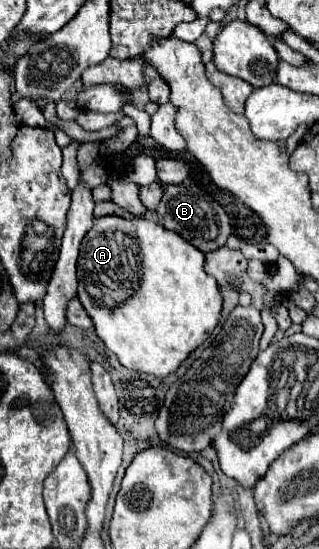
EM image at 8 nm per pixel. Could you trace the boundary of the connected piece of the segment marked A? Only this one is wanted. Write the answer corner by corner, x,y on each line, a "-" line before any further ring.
102,216
94,220
92,230
84,236
82,246
80,246
80,258
78,258
78,298
84,306
84,310
88,312
88,316
94,322
96,328
96,336
106,344
108,350
112,350
116,354
116,358
120,360
122,366
126,366
128,370
136,370
136,372
146,372
152,376
168,376
172,372
176,372
180,368
180,364
198,348
204,344
204,340
212,334
212,330
218,326
220,320
220,312
222,312
222,294
218,290
218,284
214,278
210,278
204,272
204,254
190,246
190,242
186,242
184,238
180,238
178,234
174,234
172,230
166,230
162,224
152,222
148,218
134,218
134,220
126,220
126,218
118,218
118,216

